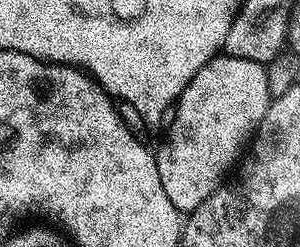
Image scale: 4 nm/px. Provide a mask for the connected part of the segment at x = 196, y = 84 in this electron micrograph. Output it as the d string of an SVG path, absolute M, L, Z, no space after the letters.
M218 54L210 62L206 62L206 66L198 70L198 74L194 74L184 93L177 99L174 124L166 129L165 136L168 137L160 152L158 148L155 158L158 178L162 178L162 190L166 190L166 198L170 198L170 202L174 202L174 206L182 214L202 206L202 202L206 202L206 198L210 198L210 194L214 194L214 190L225 183L226 177L241 159L242 149L256 135L256 127L262 122L270 103L264 69L265 65L250 62L246 58Z

